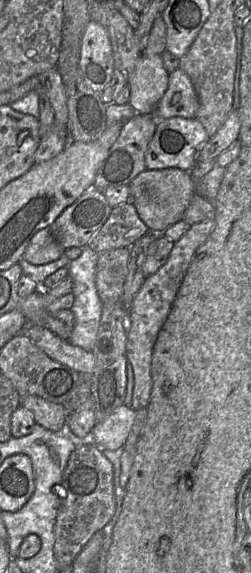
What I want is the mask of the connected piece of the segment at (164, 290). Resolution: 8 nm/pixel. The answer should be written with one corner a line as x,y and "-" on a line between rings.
207,220
191,225
190,229
174,243
174,247
159,270
145,278
143,285
135,295
128,314
128,336
126,355
134,374
132,394
133,410
145,408
150,400
152,391
151,361
158,334
167,320
172,304
177,296
185,274
196,250
206,242
214,229
214,221

